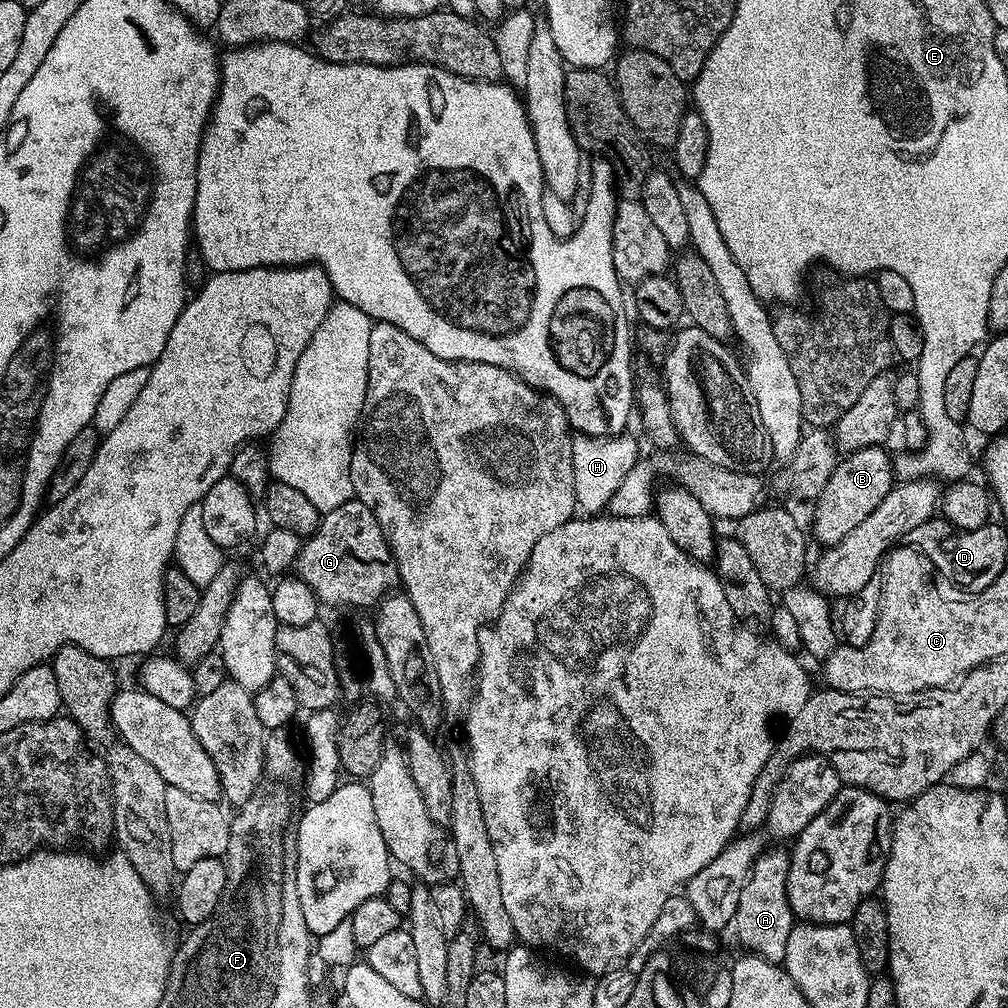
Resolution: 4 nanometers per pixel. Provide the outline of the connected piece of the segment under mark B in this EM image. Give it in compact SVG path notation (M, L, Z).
M884 446L863 448L857 452L847 453L837 463L834 474L830 474L830 482L826 482L822 494L814 501L813 508L816 509L812 512L812 532L820 546L842 542L842 538L850 534L850 530L854 530L858 522L866 522L866 518L878 506L878 502L882 502L882 498L886 498L888 491L894 487L894 460L891 455L888 457L888 450Z

